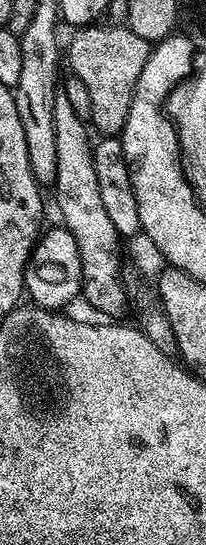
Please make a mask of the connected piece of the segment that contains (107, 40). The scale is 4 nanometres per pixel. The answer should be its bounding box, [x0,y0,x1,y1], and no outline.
[70,23,151,138]

